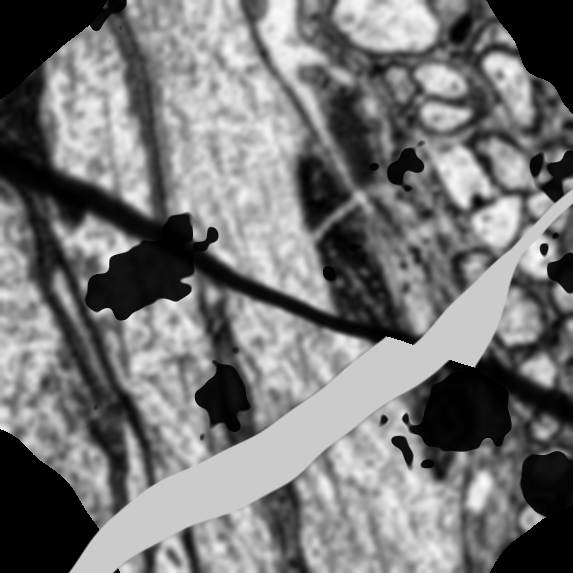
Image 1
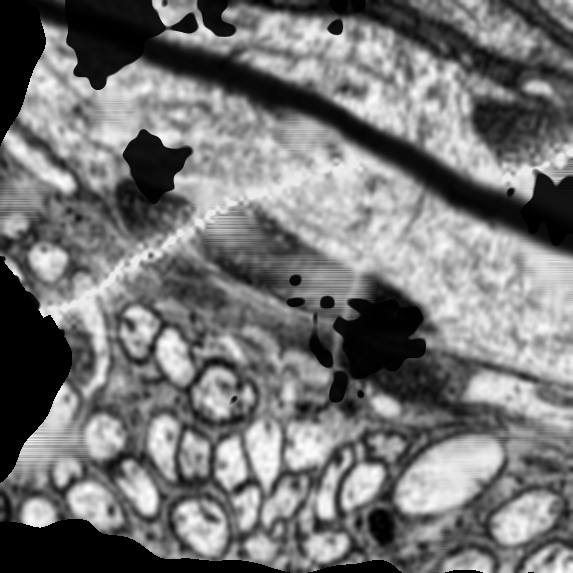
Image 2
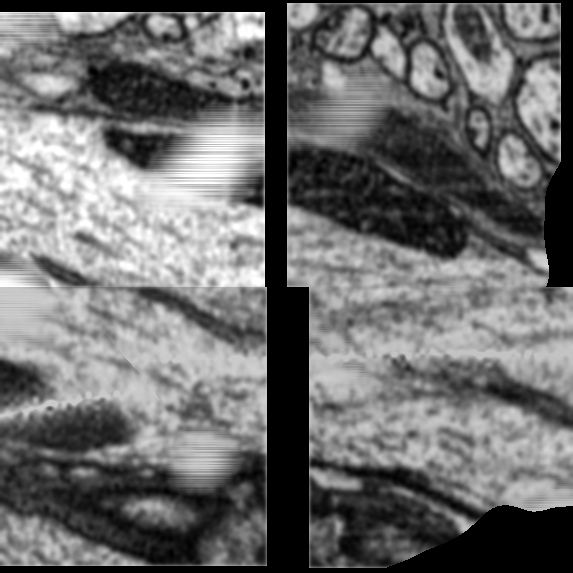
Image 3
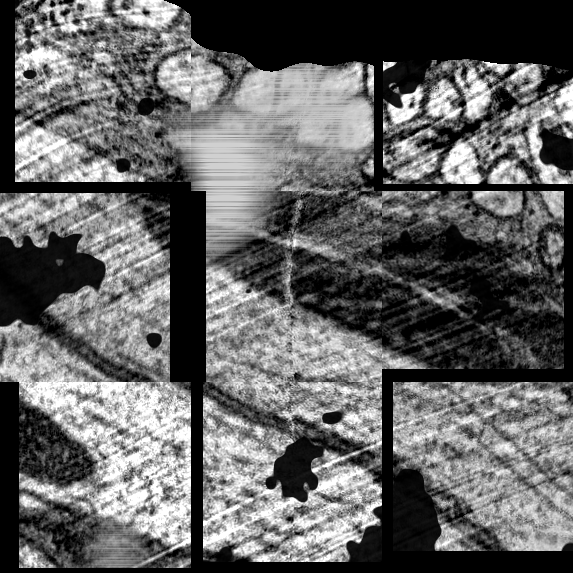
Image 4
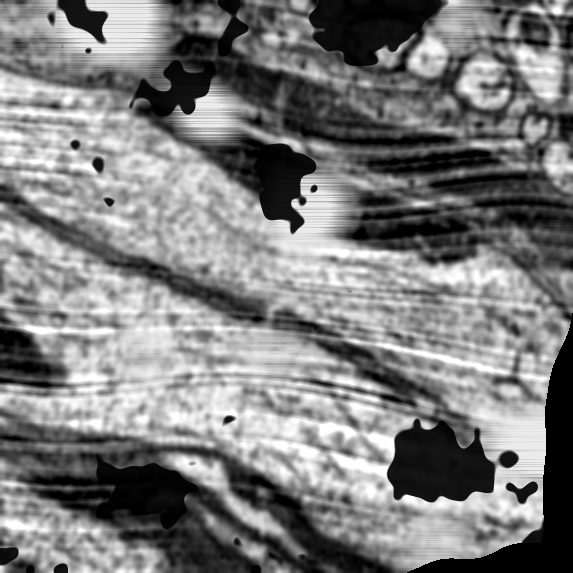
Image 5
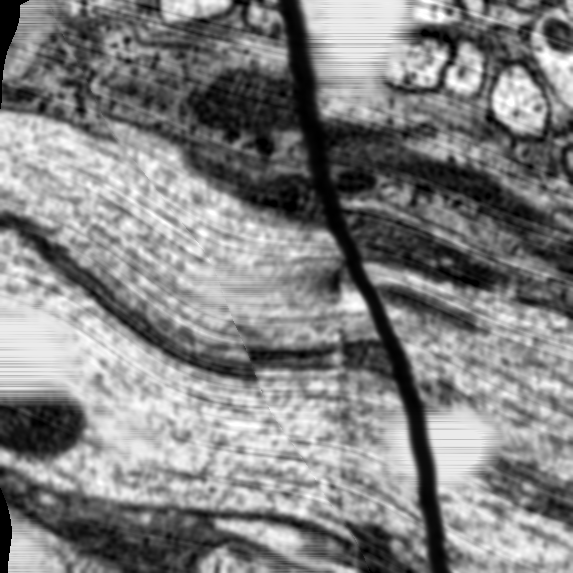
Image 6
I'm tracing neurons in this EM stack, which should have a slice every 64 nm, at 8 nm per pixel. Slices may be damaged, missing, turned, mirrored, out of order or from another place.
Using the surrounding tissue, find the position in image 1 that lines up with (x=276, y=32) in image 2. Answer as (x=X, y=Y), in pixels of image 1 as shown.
(x=162, y=453)

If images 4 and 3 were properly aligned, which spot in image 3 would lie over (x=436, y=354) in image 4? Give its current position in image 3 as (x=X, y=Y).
(x=402, y=231)

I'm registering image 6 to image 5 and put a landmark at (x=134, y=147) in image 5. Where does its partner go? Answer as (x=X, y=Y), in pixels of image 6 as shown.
(x=184, y=204)

